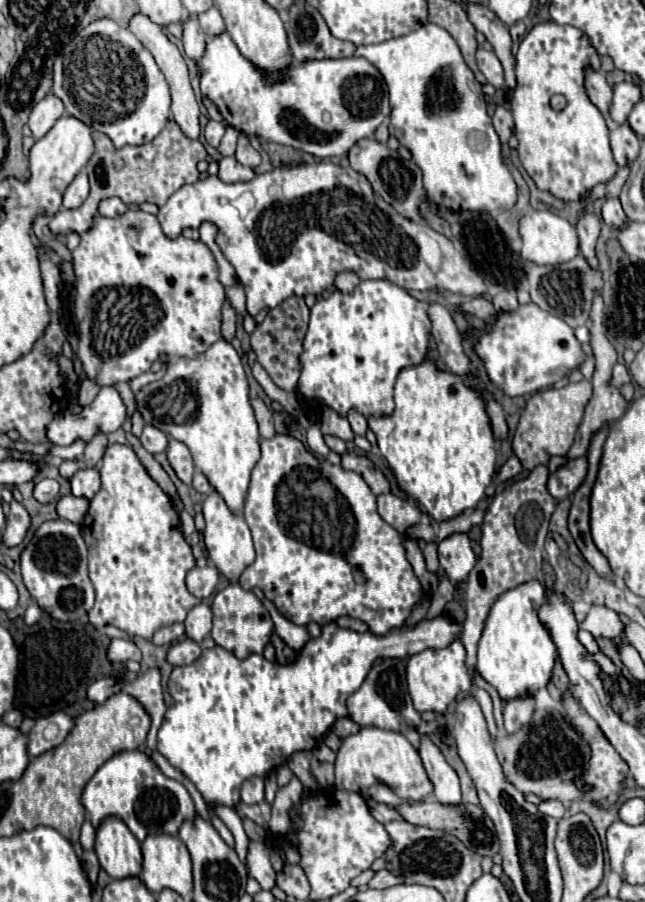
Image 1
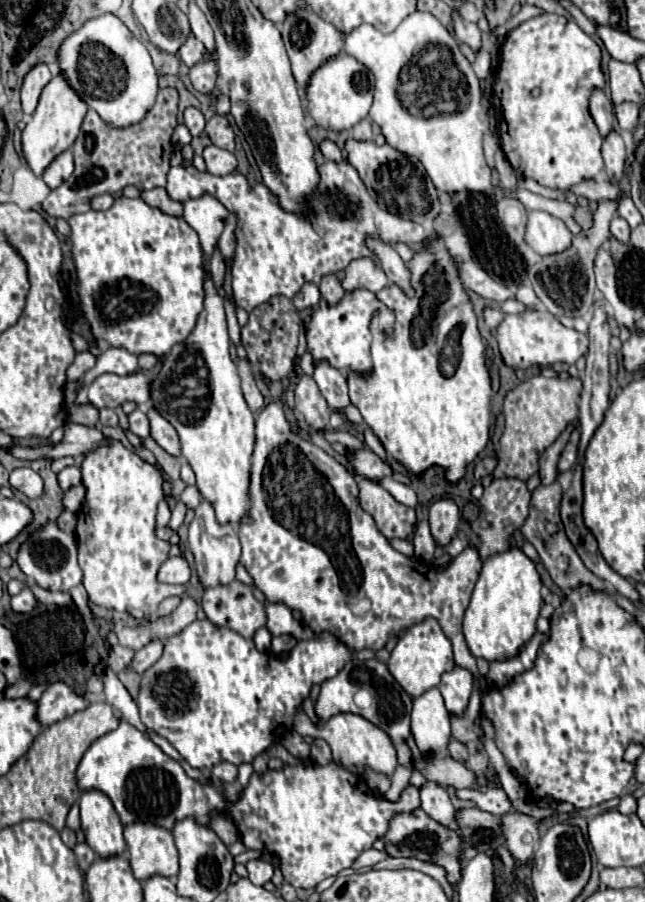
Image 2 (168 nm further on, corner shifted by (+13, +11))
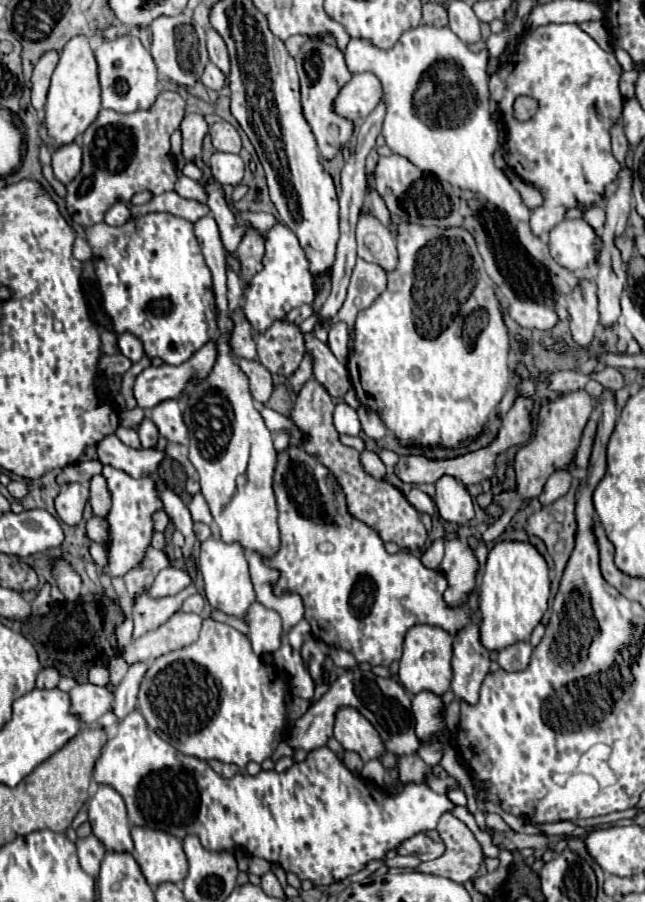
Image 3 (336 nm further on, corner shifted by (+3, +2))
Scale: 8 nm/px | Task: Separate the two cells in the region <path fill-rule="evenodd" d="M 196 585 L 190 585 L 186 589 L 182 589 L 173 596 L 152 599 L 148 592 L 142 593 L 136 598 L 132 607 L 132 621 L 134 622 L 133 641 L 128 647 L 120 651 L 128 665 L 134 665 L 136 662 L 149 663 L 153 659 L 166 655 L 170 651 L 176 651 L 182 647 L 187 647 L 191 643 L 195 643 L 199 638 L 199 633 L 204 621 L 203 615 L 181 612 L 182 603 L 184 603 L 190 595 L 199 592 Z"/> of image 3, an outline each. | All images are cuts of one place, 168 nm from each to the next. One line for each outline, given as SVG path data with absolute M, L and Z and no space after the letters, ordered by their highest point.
M190 585L173 596L152 599L148 592L136 598L132 607L132 621L134 622L133 640L161 627L172 615L180 611L190 595L199 592L196 585Z
M178 611L161 627L134 639L120 653L130 666L136 662L149 663L170 651L195 643L203 621L203 615Z

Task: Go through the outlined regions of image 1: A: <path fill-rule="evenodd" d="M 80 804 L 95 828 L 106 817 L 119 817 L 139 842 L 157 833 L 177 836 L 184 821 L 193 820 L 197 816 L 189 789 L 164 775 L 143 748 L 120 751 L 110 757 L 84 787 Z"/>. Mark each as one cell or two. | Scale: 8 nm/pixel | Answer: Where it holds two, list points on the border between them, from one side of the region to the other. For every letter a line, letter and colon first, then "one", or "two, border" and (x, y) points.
A: one

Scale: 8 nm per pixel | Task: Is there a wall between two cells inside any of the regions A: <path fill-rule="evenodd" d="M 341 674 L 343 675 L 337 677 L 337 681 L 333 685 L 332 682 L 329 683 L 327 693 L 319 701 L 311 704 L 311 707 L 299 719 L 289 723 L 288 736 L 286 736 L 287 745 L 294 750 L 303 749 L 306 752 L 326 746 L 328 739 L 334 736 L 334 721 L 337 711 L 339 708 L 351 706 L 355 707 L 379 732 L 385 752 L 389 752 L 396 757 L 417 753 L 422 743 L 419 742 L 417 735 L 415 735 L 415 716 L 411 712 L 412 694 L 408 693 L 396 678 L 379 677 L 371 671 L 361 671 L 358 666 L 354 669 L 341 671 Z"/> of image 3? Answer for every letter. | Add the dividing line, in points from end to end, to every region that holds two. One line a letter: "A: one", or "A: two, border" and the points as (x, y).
A: one

